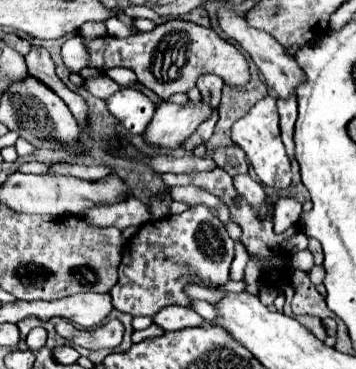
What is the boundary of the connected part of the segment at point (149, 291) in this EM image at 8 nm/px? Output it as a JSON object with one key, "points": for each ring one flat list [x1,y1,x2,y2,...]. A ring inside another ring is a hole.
{"points":[[204,205,180,215,148,221,126,243,122,263,118,267,118,281,110,291,112,305,114,309,134,317,152,317,168,305,190,307,194,299,186,295,186,285,224,287,230,281,232,259,234,241,226,233,222,221]]}

